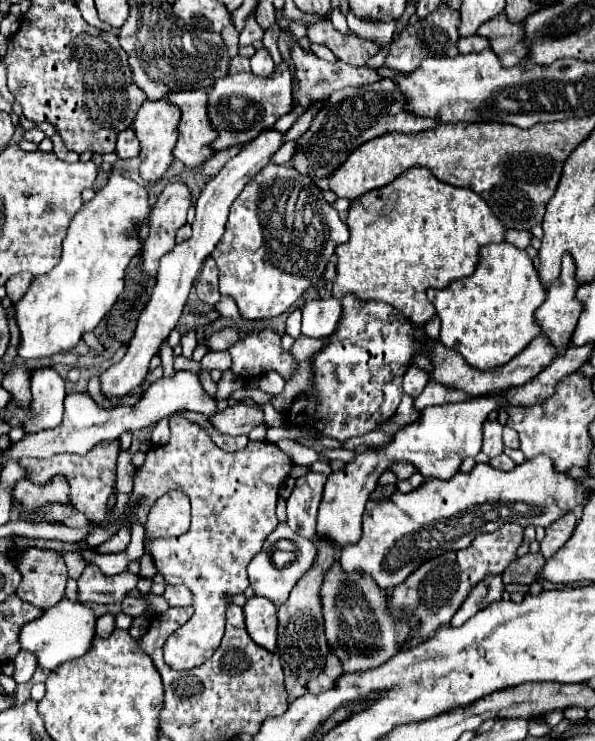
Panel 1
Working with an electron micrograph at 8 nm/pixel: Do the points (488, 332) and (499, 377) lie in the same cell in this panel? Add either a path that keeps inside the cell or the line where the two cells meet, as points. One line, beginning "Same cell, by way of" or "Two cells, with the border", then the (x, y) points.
Two cells, with the border (467, 362), (478, 370), (488, 371), (498, 368), (498, 366), (504, 366), (504, 364), (510, 362), (512, 358), (519, 356), (520, 352), (522, 352)

